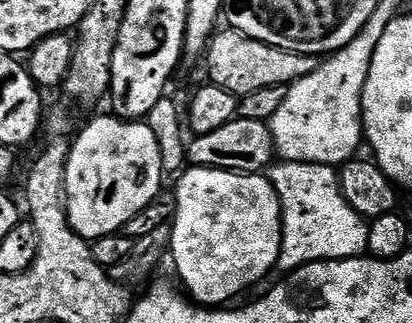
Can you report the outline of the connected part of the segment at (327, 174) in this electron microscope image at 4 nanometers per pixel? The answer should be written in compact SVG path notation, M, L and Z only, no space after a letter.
M281 160L276 164L270 165L267 177L281 201L281 255L276 265L278 271L285 270L281 272L292 272L298 270L300 266L307 265L309 262L339 262L343 258L359 258L368 251L369 222L362 218L359 212L355 212L355 208L351 208L351 204L347 204L347 200L341 195L339 174L334 167L324 166L323 164L307 164L306 162L287 162Z

